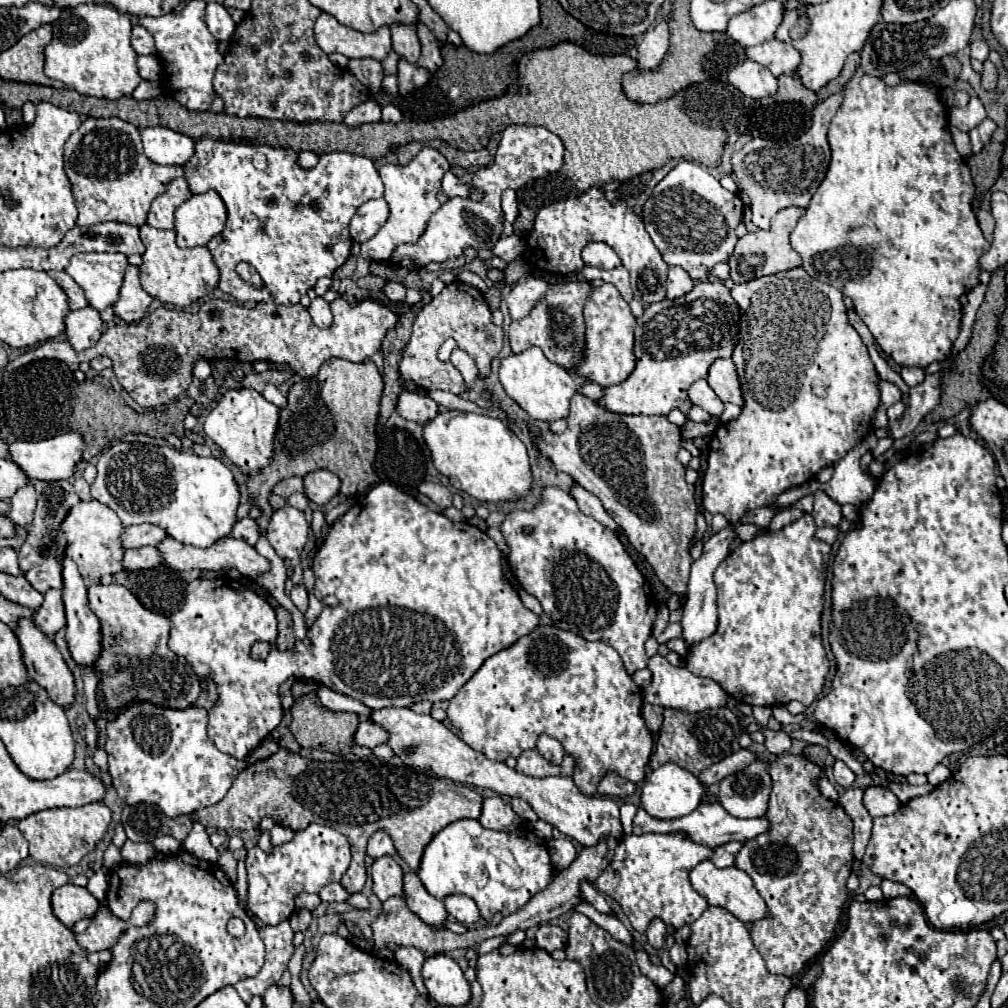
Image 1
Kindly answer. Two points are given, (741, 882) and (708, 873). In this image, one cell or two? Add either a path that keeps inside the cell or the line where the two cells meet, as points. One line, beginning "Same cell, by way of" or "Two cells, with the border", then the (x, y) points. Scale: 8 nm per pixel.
Same cell, by way of (724, 883)

